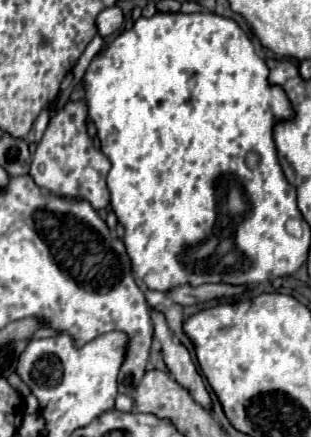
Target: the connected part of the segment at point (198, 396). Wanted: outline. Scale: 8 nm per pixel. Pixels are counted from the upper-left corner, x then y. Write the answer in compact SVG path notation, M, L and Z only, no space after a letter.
M151 309L151 321L153 321L153 327L155 327L155 339L161 343L165 365L169 367L171 375L175 377L175 381L179 385L183 385L185 389L189 389L189 393L193 395L193 399L199 405L211 407L209 393L205 389L205 383L203 383L201 375L197 373L195 363L191 361L191 355L189 355L187 347L183 343L175 341L173 333L167 327L167 321L165 321L163 313Z

